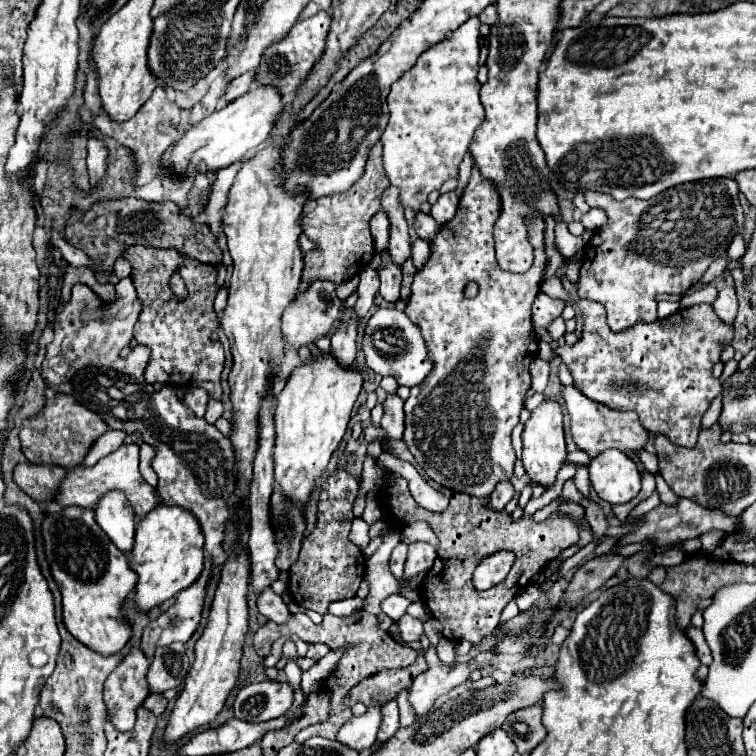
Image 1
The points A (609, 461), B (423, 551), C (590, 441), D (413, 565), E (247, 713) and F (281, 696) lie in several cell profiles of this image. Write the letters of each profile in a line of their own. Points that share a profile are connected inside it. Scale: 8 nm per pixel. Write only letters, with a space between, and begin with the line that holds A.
A
B D
C
E F

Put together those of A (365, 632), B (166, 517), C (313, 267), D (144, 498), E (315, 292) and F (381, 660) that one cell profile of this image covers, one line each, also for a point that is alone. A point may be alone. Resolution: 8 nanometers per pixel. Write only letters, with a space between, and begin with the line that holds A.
A F
B
C
D
E

